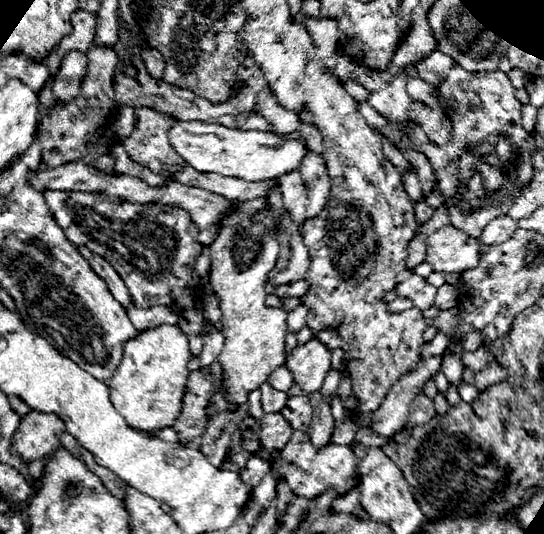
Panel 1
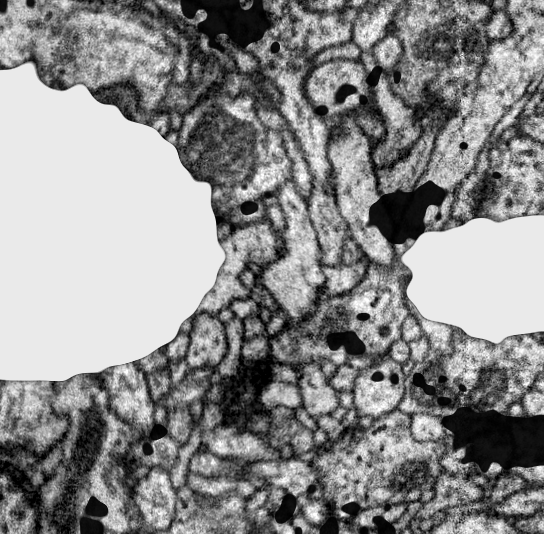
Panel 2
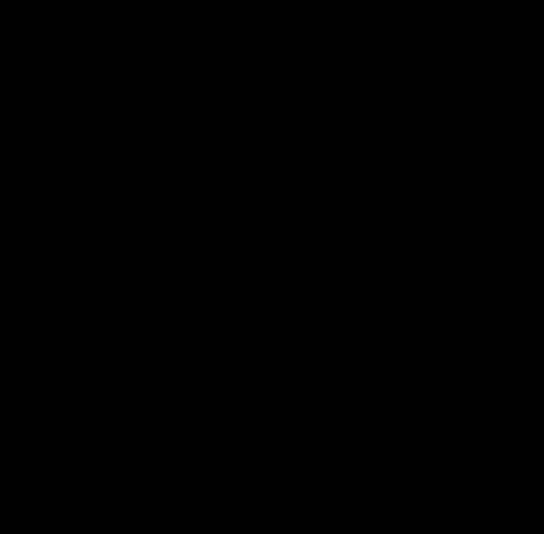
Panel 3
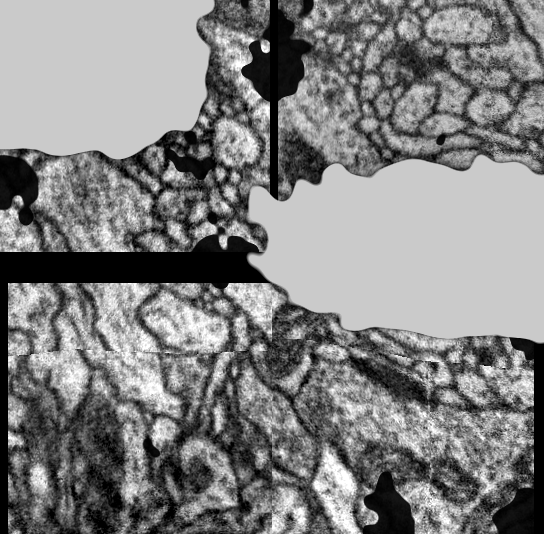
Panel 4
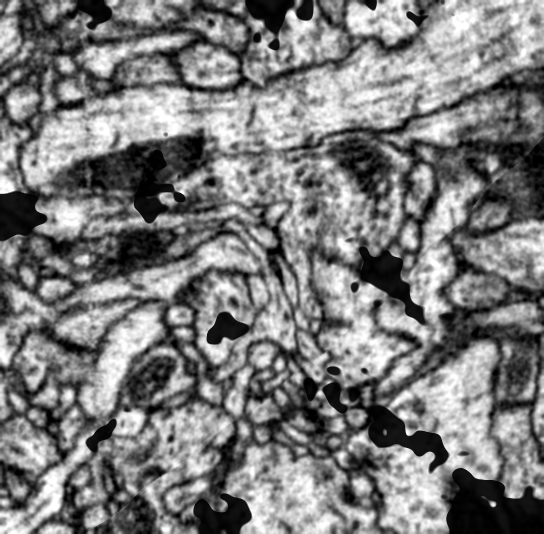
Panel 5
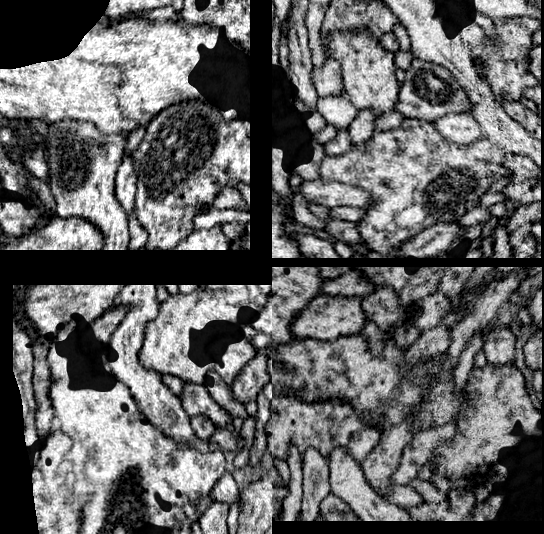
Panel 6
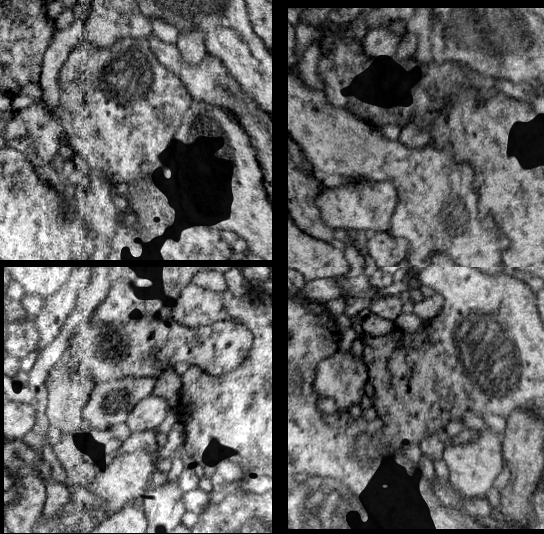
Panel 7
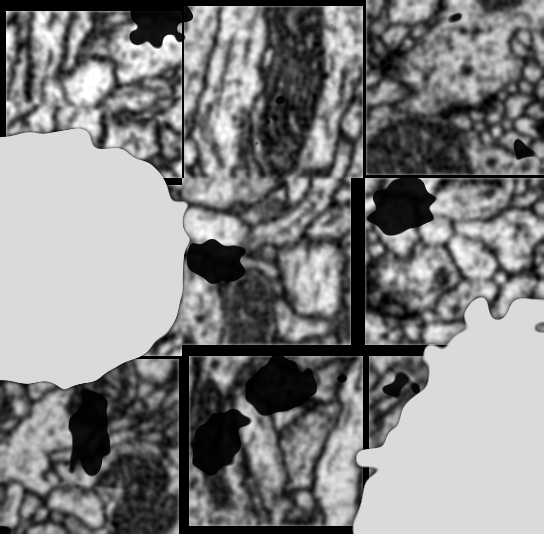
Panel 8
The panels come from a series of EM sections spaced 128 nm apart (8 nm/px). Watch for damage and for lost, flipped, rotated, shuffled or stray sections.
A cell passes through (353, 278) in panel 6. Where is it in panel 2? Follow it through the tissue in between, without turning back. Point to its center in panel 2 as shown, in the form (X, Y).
(345, 51)

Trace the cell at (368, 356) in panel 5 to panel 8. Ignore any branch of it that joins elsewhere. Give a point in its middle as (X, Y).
(107, 383)

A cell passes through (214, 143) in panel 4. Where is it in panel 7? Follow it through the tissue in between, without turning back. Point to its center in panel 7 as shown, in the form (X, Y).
(338, 376)

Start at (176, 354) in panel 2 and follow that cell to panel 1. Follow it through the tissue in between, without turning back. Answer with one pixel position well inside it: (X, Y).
(280, 376)

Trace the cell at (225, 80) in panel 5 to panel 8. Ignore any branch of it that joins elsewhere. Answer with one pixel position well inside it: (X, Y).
(303, 442)

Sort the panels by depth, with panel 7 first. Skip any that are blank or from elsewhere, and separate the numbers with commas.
7, 4, 8, 1, 2, 6, 5

